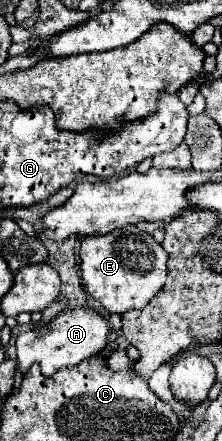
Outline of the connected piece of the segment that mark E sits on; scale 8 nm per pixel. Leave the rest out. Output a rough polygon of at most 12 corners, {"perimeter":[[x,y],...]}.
{"perimeter":[[123,226],[81,242],[87,292],[109,314],[145,308],[167,252]]}

